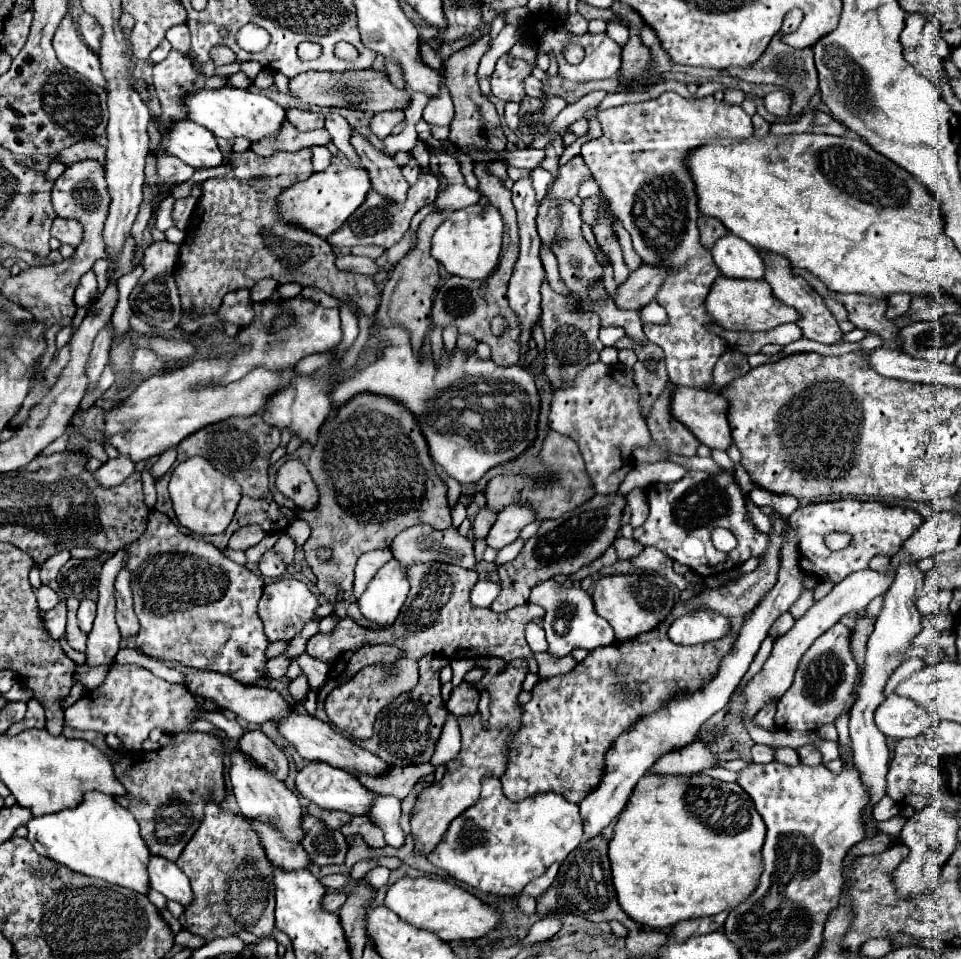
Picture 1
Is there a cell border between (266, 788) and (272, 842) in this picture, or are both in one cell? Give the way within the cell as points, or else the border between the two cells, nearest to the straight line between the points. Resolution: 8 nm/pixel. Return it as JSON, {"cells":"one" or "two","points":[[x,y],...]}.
{"cells":"two","points":[[252,821],[270,824],[272,829],[279,831],[280,835],[283,835],[285,840],[295,844],[302,844]]}

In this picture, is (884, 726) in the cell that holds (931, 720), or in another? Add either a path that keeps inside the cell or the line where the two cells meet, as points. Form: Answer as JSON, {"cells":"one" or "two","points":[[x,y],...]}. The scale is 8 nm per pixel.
{"cells":"one","points":[[914,729]]}

